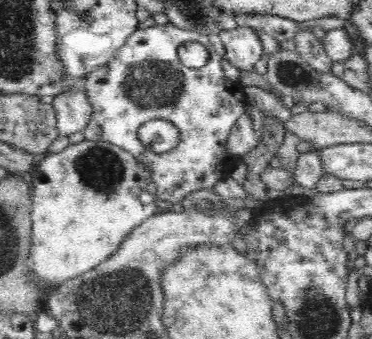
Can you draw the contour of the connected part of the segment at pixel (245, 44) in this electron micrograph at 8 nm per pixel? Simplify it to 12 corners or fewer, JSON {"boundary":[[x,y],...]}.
{"boundary":[[249,26],[218,32],[227,60],[253,69],[263,54],[261,36]]}

